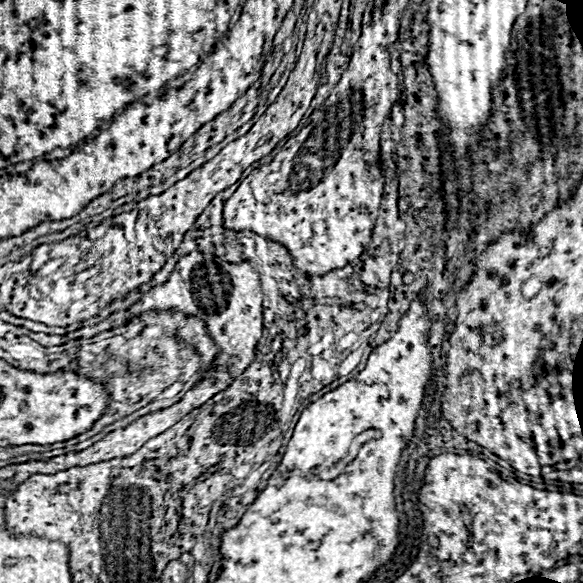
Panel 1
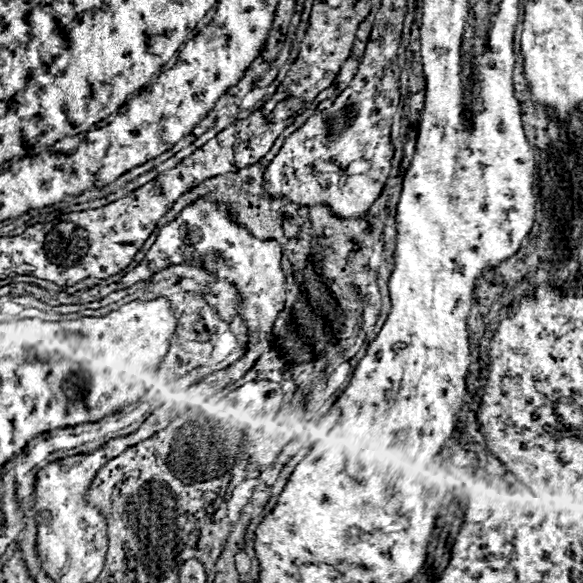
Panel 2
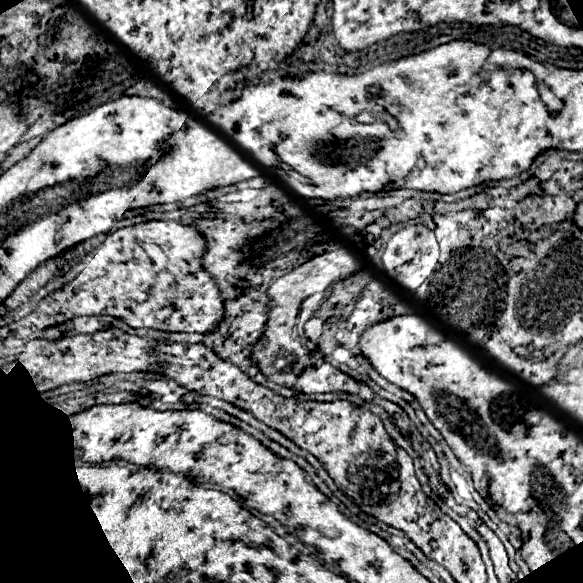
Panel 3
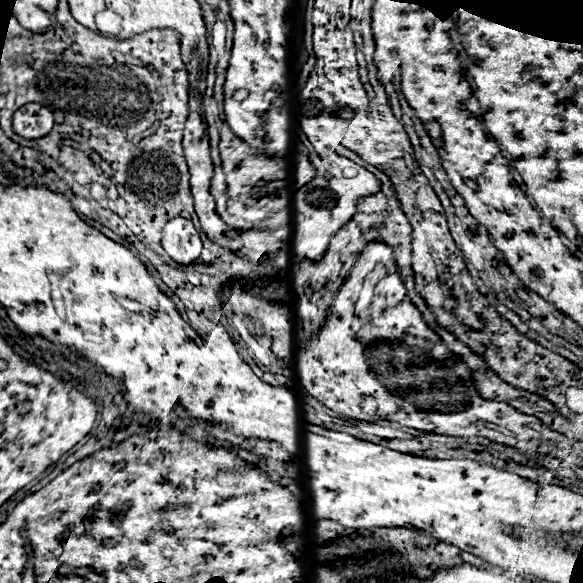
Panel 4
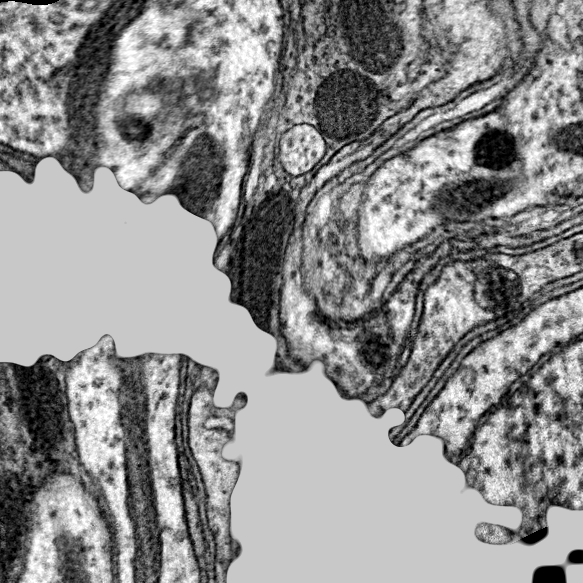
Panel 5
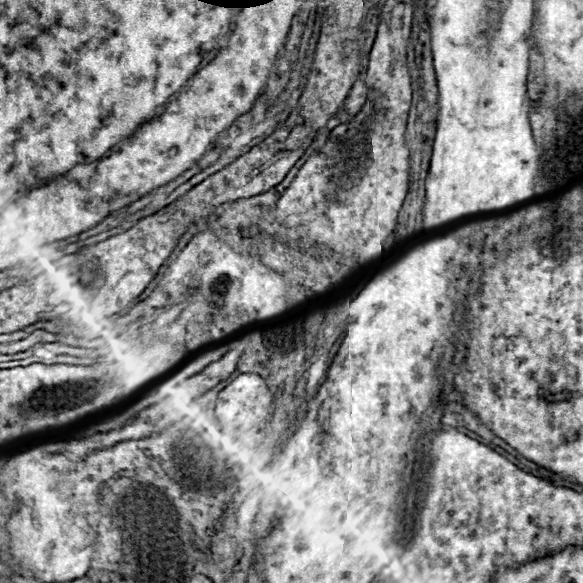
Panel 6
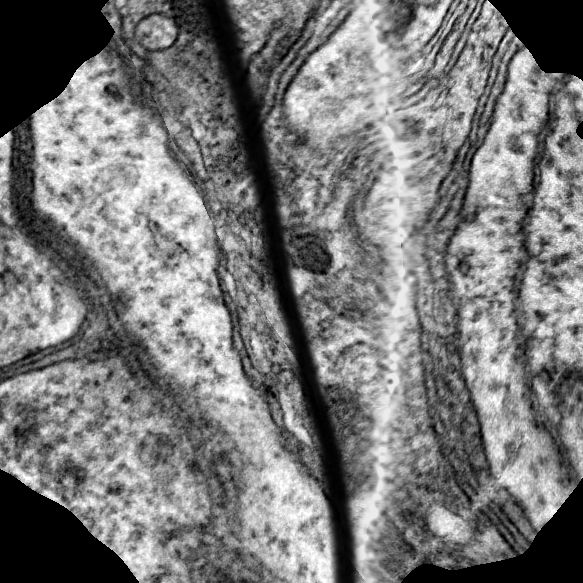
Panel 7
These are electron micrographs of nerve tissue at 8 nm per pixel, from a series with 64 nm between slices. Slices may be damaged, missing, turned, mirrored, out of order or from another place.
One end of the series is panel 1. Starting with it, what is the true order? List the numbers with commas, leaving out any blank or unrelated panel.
1, 7, 4, 6, 2, 3, 5

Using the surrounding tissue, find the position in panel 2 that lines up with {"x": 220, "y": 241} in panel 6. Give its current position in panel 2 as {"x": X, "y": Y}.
{"x": 209, "y": 217}

